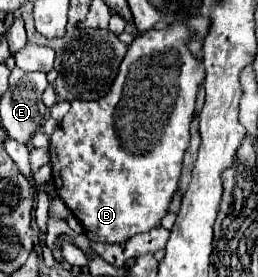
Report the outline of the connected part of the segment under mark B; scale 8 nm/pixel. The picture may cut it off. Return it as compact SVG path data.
M171 24L165 30L149 30L137 36L121 62L111 90L101 100L71 102L71 110L51 136L49 154L55 190L93 242L127 242L135 234L159 226L169 212L179 184L181 160L189 146L189 118L193 118L195 98L205 80L203 62L187 46L191 38L193 34L185 24Z

